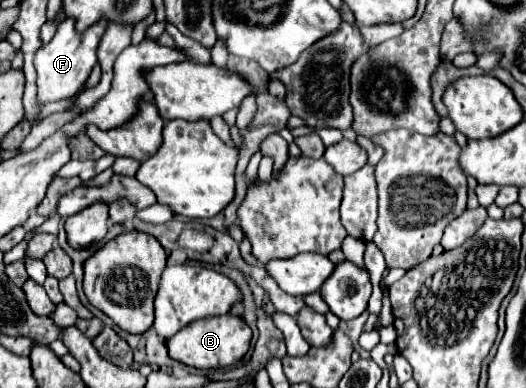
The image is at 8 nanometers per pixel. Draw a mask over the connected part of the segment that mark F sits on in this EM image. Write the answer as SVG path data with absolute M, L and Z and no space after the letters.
M72 18L58 24L56 36L48 44L44 44L36 52L36 58L34 58L34 66L38 72L38 102L40 104L54 102L60 98L70 98L84 86L84 82L90 76L90 70L98 62L96 46L100 44L100 38L104 36L104 30L108 24L110 24L108 18L102 18L100 22L84 30L84 34L76 30L76 24L72 22Z

